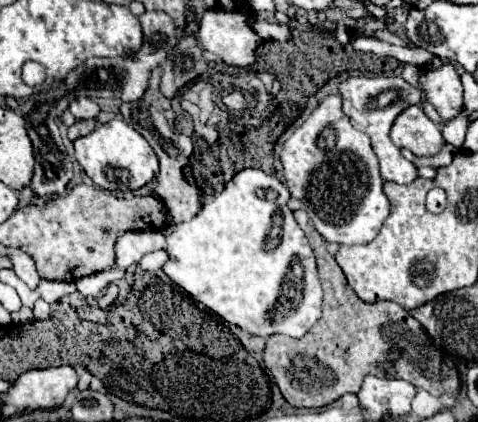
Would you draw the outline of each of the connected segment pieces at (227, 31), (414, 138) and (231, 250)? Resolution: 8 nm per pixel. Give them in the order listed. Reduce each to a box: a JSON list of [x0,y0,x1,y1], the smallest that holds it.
[[198,9,262,67],[390,105,446,157],[164,169,322,337]]

